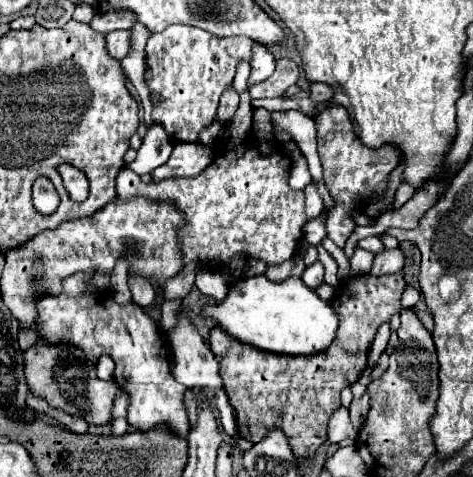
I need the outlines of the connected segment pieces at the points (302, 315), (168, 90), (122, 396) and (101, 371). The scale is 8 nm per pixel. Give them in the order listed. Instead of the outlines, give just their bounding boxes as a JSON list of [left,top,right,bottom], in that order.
[[203,276,339,356],[143,26,253,142],[113,388,129,418],[97,356,113,380]]

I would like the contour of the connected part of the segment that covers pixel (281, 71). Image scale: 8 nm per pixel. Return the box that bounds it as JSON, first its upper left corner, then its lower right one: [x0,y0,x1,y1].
[249,60,299,98]

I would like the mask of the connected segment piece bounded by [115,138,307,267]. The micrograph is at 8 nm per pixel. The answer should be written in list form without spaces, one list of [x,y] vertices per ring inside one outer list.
[[[249,138],[233,150],[213,150],[213,162],[199,176],[143,184],[129,166],[123,166],[115,188],[121,200],[143,196],[147,200],[169,200],[169,204],[177,204],[185,220],[183,228],[179,228],[185,264],[191,260],[211,260],[221,267],[237,254],[265,264],[281,264],[293,258],[297,244],[303,240],[303,226],[307,222],[303,210],[305,196],[289,186],[291,164],[293,160],[283,148],[263,156],[255,140]]]

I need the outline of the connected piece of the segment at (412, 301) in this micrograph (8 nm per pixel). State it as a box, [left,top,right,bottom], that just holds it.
[401,285,421,308]

